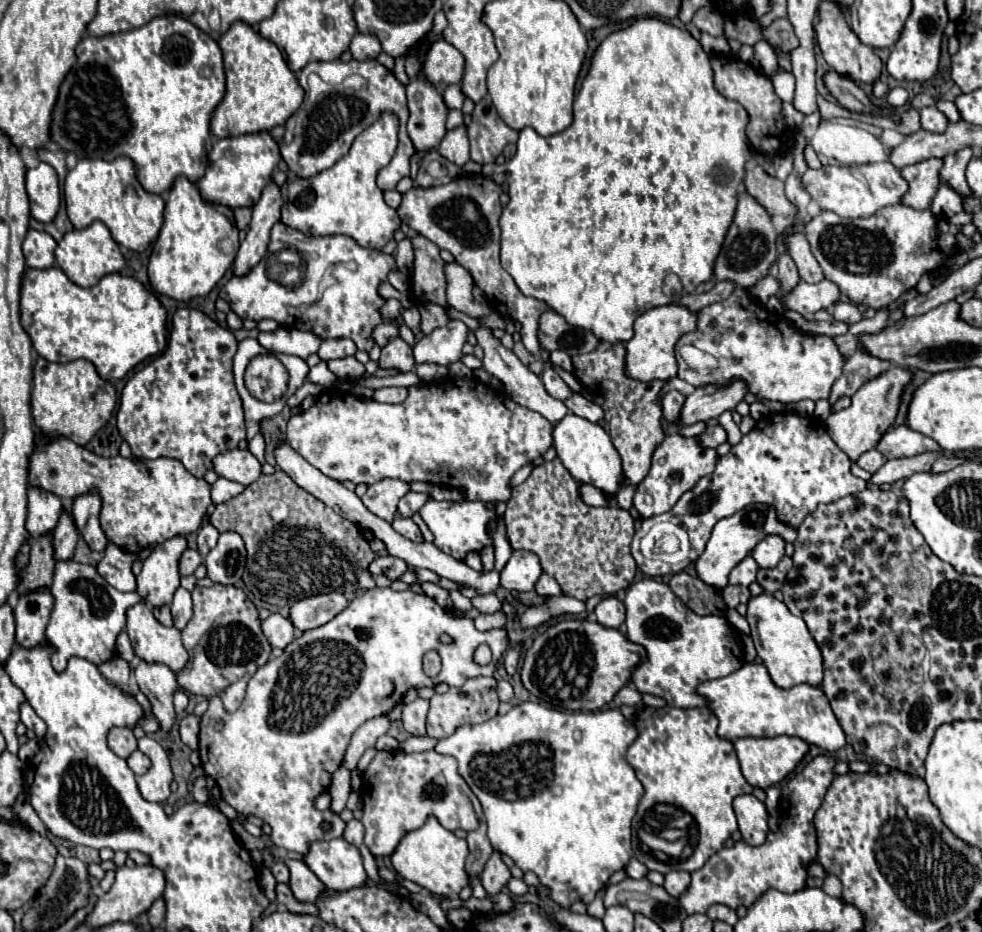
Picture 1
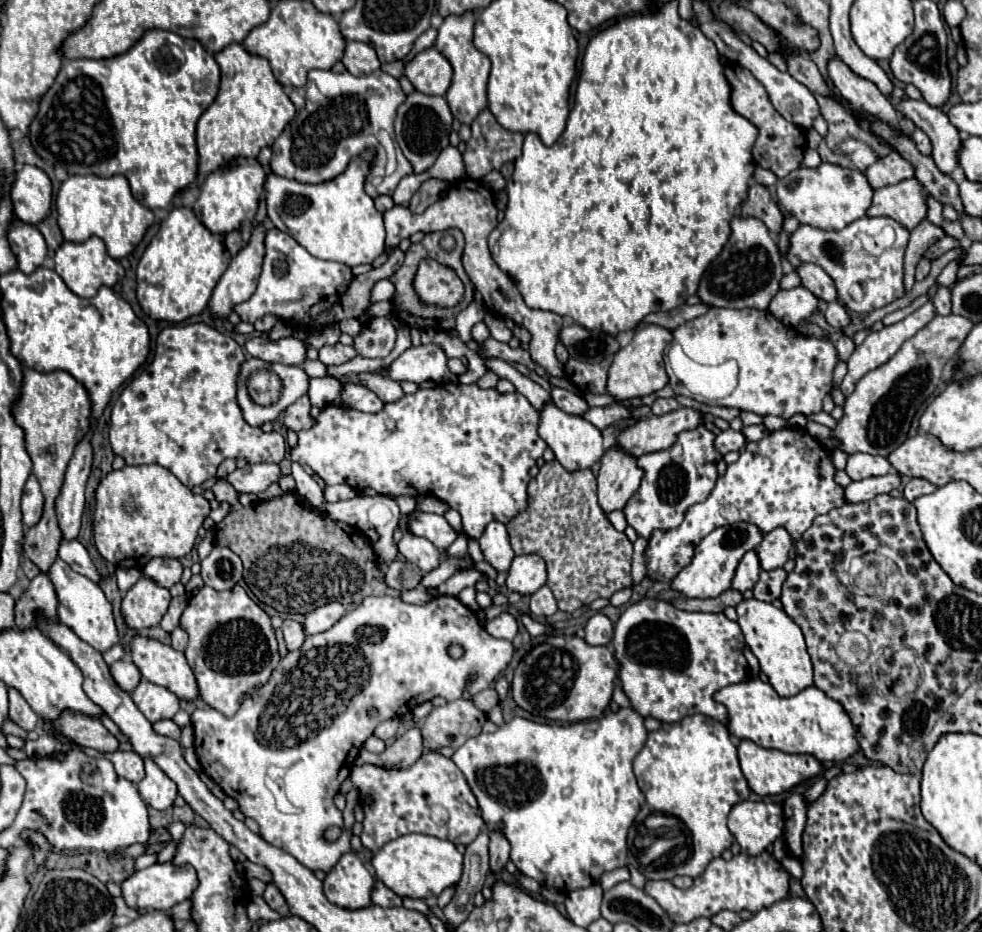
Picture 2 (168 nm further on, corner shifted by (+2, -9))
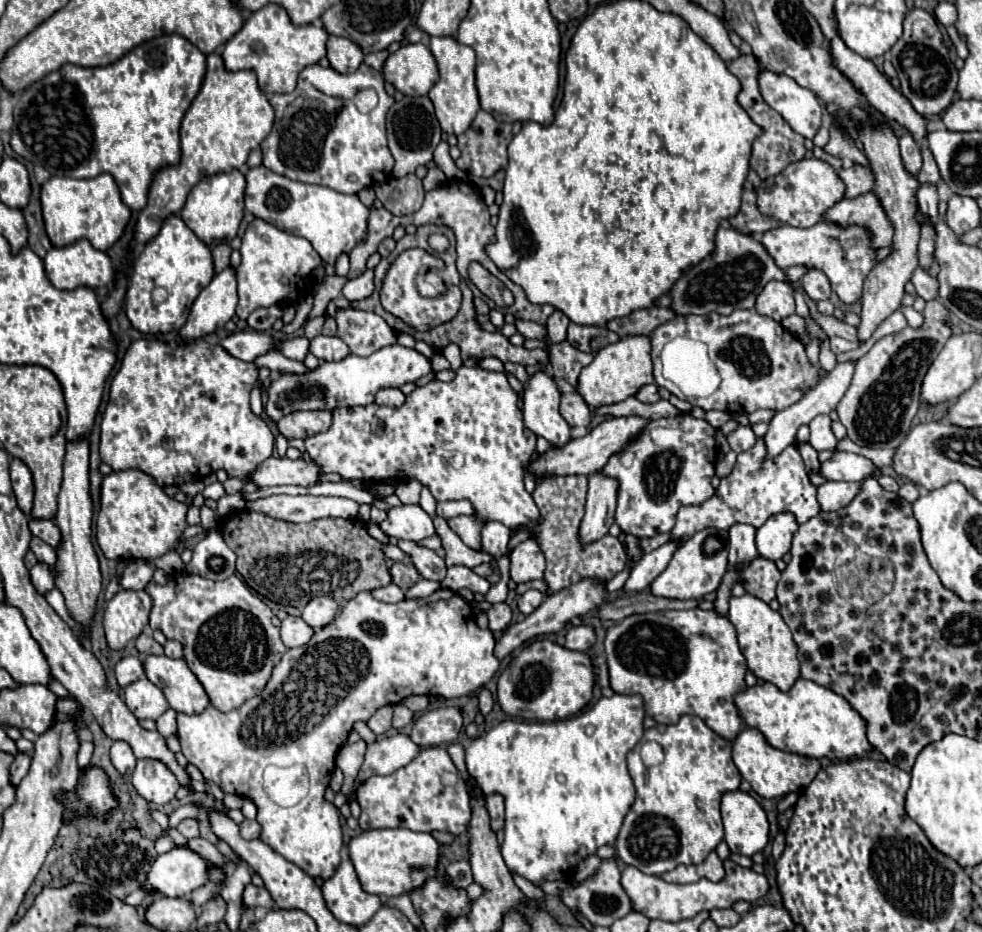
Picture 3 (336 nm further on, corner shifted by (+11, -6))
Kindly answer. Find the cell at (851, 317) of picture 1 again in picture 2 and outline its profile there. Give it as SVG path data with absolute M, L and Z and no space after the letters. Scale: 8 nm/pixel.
M831 302L831 304L827 306L825 318L827 318L827 322L829 322L833 328L837 328L837 330L845 328L845 326L851 322L851 320L849 320L849 314L847 314L847 310L845 310L845 306L839 304L839 302Z

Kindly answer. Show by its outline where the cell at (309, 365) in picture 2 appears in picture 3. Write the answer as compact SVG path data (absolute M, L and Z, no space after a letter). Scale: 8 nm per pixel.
M290 337L290 339L284 339L282 345L280 345L280 353L286 355L288 359L304 361L304 357L308 355L308 339L306 337Z

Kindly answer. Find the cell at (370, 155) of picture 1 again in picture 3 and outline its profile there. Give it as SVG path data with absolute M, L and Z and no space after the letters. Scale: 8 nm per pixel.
M264 165L248 169L246 181L246 209L266 223L274 221L276 227L294 237L308 239L326 263L334 265L342 253L350 253L358 243L366 241L370 209L358 199L358 195L346 195L330 187L292 181Z

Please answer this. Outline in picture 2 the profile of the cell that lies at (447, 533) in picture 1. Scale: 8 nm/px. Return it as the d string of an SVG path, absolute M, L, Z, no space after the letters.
M413 512L409 514L409 532L415 536L423 536L431 540L439 550L447 548L455 538L457 532L449 526L449 522L439 514L427 514L427 512Z

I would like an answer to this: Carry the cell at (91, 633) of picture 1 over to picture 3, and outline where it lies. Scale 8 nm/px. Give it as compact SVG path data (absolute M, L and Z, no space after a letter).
M32 537L30 549L34 551L36 559L38 559L40 563L48 565L48 567L50 567L50 571L54 573L54 567L56 567L56 561L58 561L58 557L56 557L56 551L54 551L54 549L52 549L48 543L42 543L42 539L38 539L38 537Z

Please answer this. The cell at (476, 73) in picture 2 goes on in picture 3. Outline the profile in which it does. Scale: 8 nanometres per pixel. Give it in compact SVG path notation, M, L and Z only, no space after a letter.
M430 37L430 51L436 57L440 79L430 89L428 97L434 103L442 129L448 135L462 135L470 127L474 115L480 111L480 99L478 99L476 77L474 77L476 53L472 47L458 43L454 37Z

